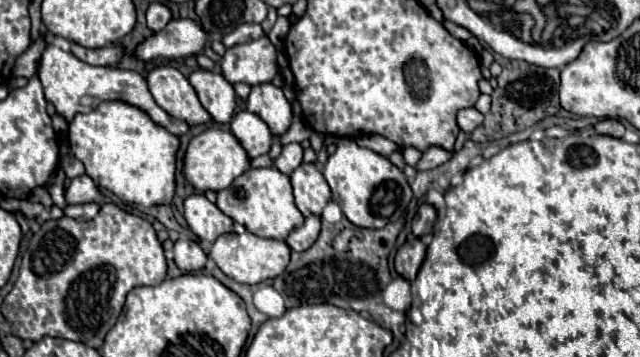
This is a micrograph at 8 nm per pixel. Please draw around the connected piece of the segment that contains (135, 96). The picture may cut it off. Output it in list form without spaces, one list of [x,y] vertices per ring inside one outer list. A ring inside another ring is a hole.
[[[48,45],[44,49],[44,53],[42,53],[42,59],[40,59],[38,77],[42,81],[46,101],[50,101],[56,107],[56,111],[62,117],[66,117],[66,121],[70,121],[78,113],[92,111],[102,101],[122,99],[122,101],[126,101],[130,105],[136,105],[142,111],[146,111],[156,123],[164,125],[174,135],[184,135],[184,133],[188,133],[192,129],[186,121],[170,117],[164,109],[160,109],[154,103],[154,99],[152,99],[152,95],[148,91],[146,79],[140,73],[136,73],[136,71],[122,71],[122,69],[116,69],[116,67],[94,67],[94,65],[88,65],[88,63],[76,59],[72,53],[62,51],[60,47]]]

